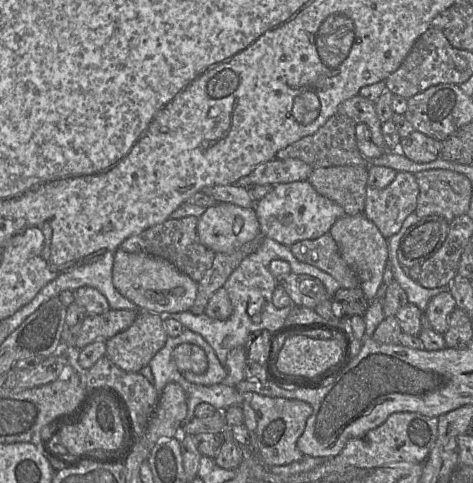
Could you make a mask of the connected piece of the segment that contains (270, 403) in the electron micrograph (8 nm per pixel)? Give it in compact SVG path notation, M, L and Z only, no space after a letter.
M252 393L248 402L257 415L256 443L258 456L267 466L282 466L300 461L304 454L298 449L297 441L303 434L312 406L298 399L276 398Z

